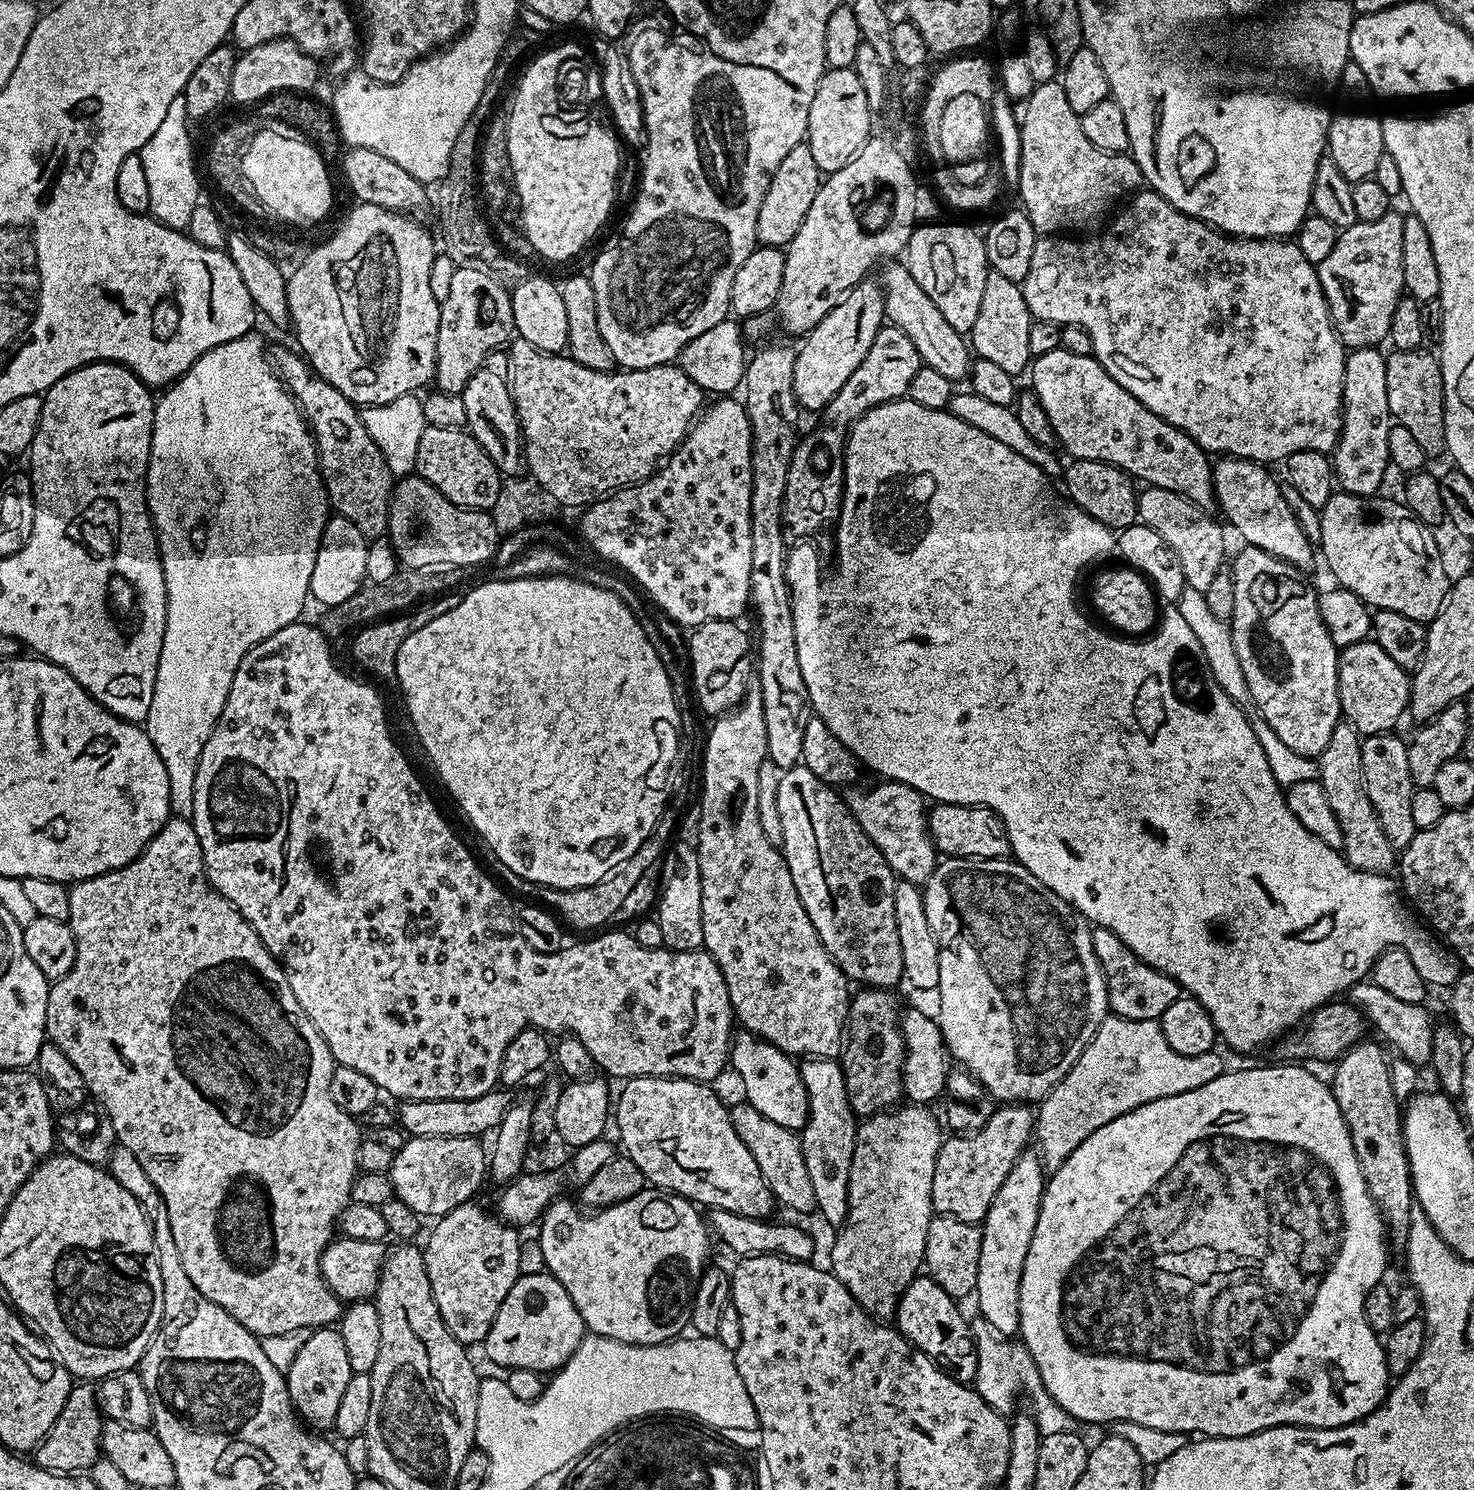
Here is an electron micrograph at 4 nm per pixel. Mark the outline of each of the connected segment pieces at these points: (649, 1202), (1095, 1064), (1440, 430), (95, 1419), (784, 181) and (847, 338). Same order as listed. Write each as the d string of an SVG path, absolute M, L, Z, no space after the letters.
M645 1186L641 1192L634 1194L634 1198L630 1198L626 1202L618 1202L614 1206L601 1208L591 1214L585 1214L575 1203L573 1204L568 1201L568 1198L561 1198L555 1200L548 1207L538 1224L538 1229L540 1228L538 1243L542 1250L545 1269L555 1280L562 1282L562 1286L566 1286L566 1294L570 1294L574 1306L578 1306L578 1314L582 1314L585 1329L593 1336L605 1336L623 1344L666 1344L669 1340L677 1339L683 1333L680 1331L689 1327L692 1319L692 1299L696 1296L700 1275L704 1273L704 1269L709 1263L708 1236L710 1240L710 1229L701 1209L685 1196L679 1196L677 1192L651 1186Z
M1111 1014L1105 1016L1086 1050L1082 1050L1078 1062L1074 1062L1072 1069L1039 1101L1034 1136L1038 1144L1040 1140L1038 1152L1043 1163L1055 1170L1066 1162L1066 1158L1070 1158L1070 1154L1074 1154L1074 1150L1078 1150L1078 1146L1082 1146L1082 1142L1086 1142L1086 1138L1090 1138L1090 1134L1094 1134L1094 1130L1098 1130L1098 1126L1106 1126L1106 1122L1114 1122L1114 1118L1146 1102L1186 1094L1186 1090L1198 1090L1198 1086L1214 1082L1214 1078L1226 1071L1226 1064L1218 1053L1213 1050L1193 1056L1178 1054L1178 1050L1173 1050L1170 1042L1166 1042L1166 1034L1162 1034L1159 1020L1127 1020Z
M1421 346L1414 350L1389 351L1386 356L1386 402L1389 417L1395 423L1406 426L1410 434L1422 446L1425 457L1432 458L1439 452L1445 451L1444 439L1446 426L1444 425L1444 383L1440 361L1435 351L1427 352L1427 347Z
M80 1382L73 1387L66 1398L66 1406L62 1406L62 1414L50 1426L46 1438L34 1449L35 1463L51 1472L65 1474L80 1474L83 1468L88 1468L97 1459L101 1459L100 1431L104 1428L102 1407L98 1399L98 1392L91 1383Z
M807 143L794 146L786 158L772 172L772 181L766 190L766 198L762 198L762 210L758 210L758 226L756 239L761 245L783 249L798 234L798 226L806 218L806 210L810 210L810 202L814 202L814 194L818 194L822 183L822 173L818 162L814 162L814 154L810 154Z
M865 278L803 337L804 345L799 345L795 362L795 394L801 409L808 411L809 408L812 412L827 409L838 390L846 386L846 378L858 370L858 362L866 358L874 334L878 334L885 320L884 291L875 279Z

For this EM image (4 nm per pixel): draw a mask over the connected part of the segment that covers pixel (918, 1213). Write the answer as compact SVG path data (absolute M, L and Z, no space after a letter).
M909 1103L907 1107L878 1112L875 1116L867 1117L857 1127L854 1158L850 1162L848 1218L837 1231L841 1232L832 1244L830 1271L843 1282L846 1290L850 1290L854 1299L877 1318L895 1317L902 1294L921 1271L926 1250L926 1230L934 1215L932 1183L934 1166L942 1143L941 1121L938 1116L936 1121L931 1107L913 1103Z

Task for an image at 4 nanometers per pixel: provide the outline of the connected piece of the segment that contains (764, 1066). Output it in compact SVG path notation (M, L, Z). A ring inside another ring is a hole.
M740 1030L735 1033L732 1042L730 1068L740 1075L740 1084L744 1087L743 1099L754 1106L758 1114L766 1114L770 1122L778 1122L778 1126L786 1126L791 1132L803 1130L808 1121L808 1095L793 1057L760 1037Z

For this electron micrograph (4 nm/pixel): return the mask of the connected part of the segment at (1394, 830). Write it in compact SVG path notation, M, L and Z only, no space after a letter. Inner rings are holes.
M1381 734L1363 737L1360 749L1366 798L1370 798L1370 806L1374 806L1374 814L1378 814L1378 822L1382 824L1382 834L1386 834L1390 846L1402 850L1410 846L1417 831L1410 802L1410 798L1414 798L1416 788L1410 778L1408 745L1403 739L1400 741L1396 734Z

